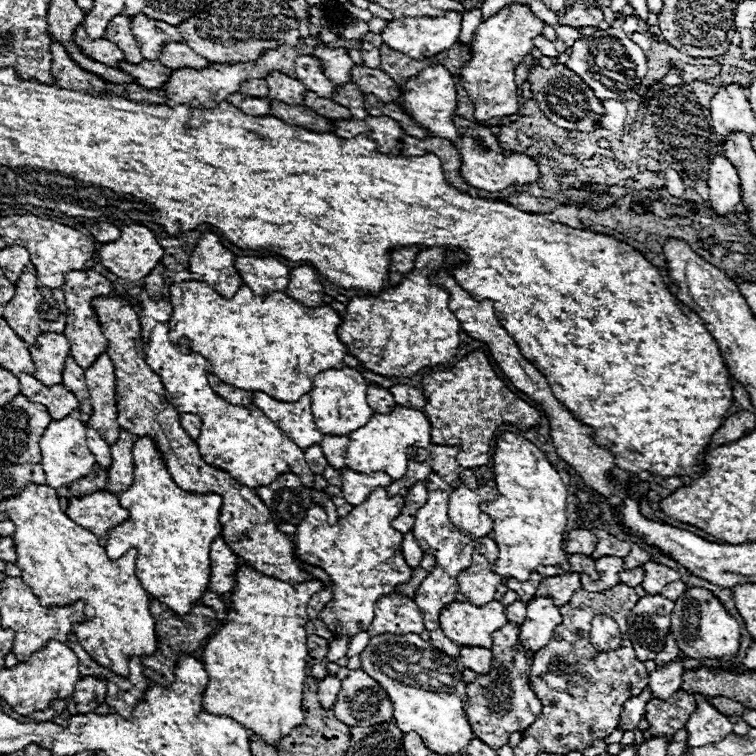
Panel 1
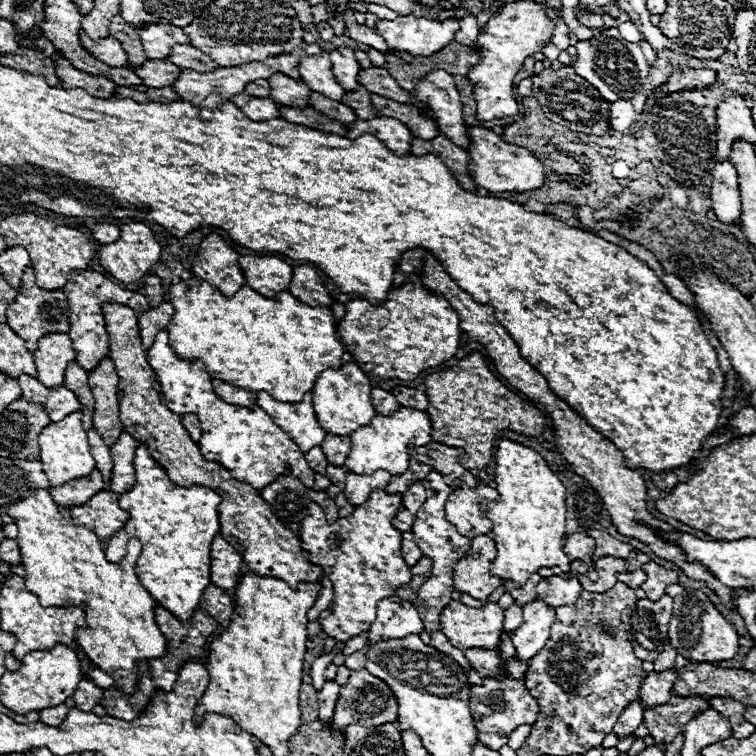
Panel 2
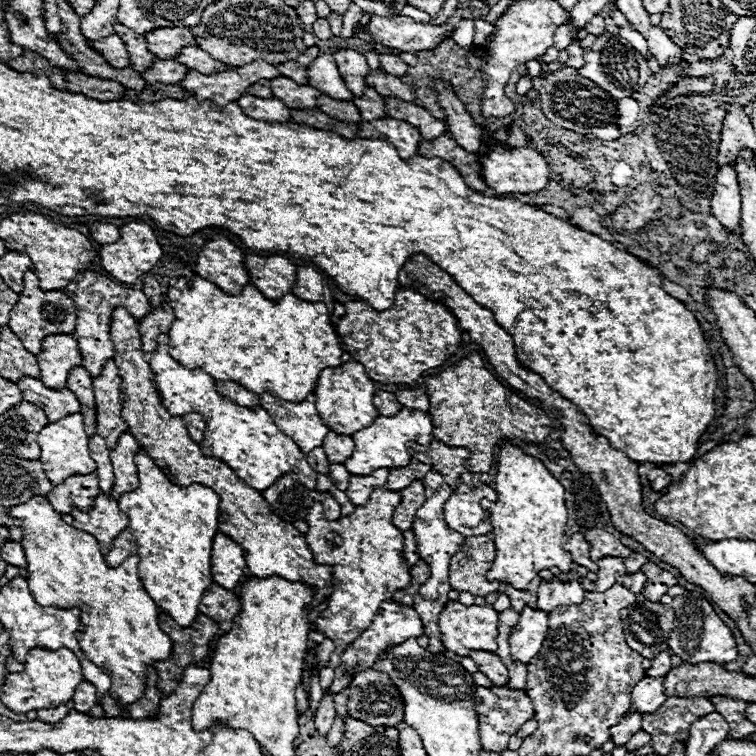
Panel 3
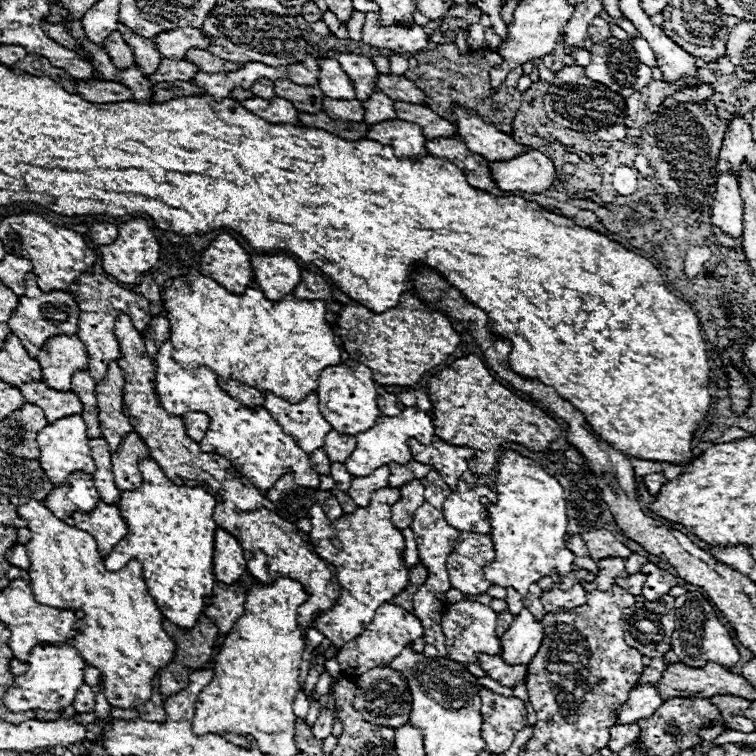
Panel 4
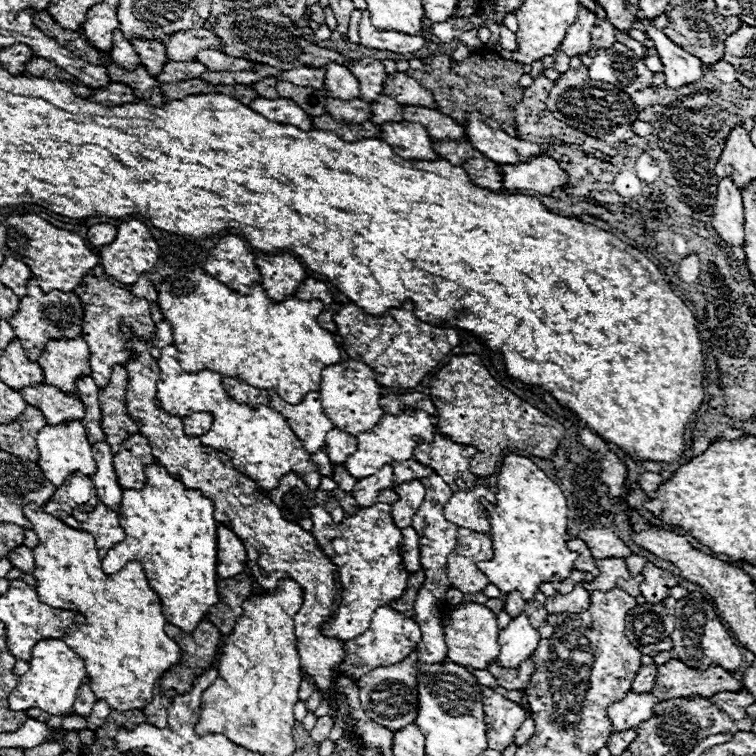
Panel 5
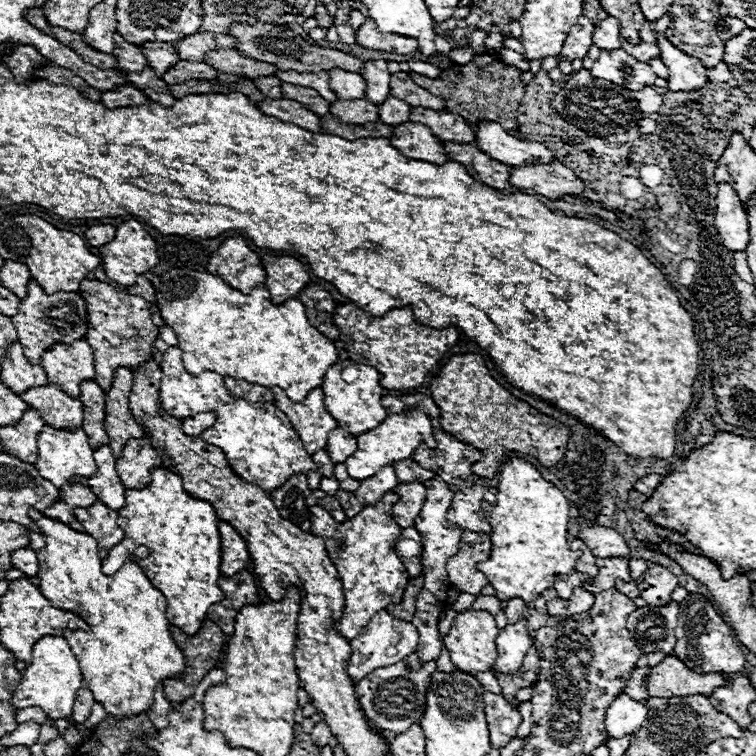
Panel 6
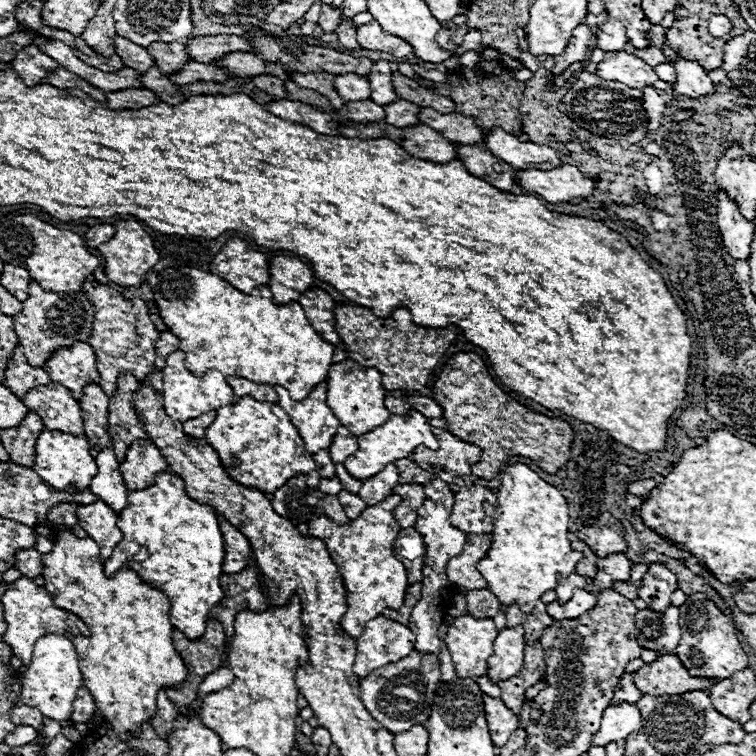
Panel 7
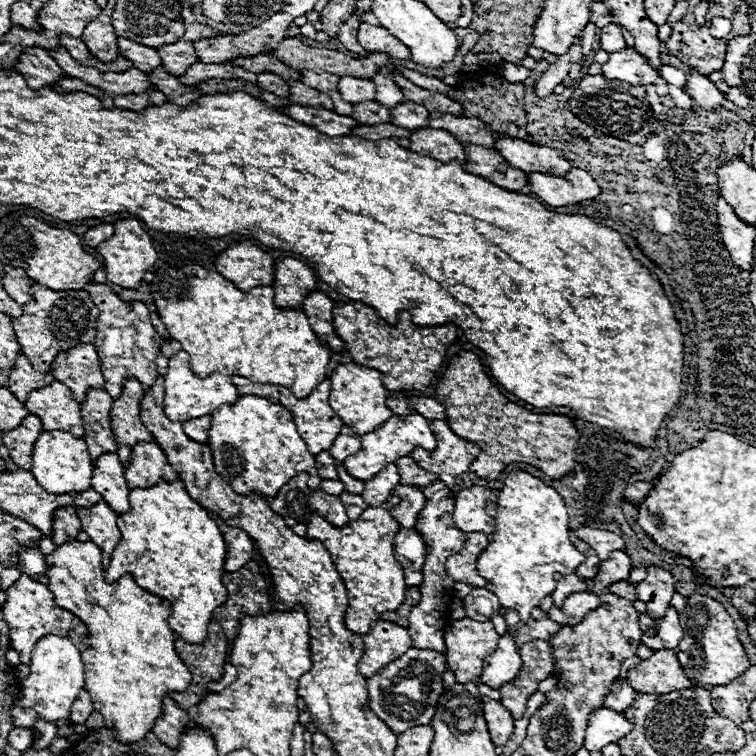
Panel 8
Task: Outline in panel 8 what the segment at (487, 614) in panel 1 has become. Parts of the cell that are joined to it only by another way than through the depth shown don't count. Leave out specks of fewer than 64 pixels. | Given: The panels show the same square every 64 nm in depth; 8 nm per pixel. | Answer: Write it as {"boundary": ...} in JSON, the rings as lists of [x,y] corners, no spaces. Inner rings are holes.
{"boundary":[[[470,618],[450,620],[444,630],[448,668],[456,682],[472,682],[482,674],[482,664],[496,650],[498,634],[490,620],[476,622]]]}

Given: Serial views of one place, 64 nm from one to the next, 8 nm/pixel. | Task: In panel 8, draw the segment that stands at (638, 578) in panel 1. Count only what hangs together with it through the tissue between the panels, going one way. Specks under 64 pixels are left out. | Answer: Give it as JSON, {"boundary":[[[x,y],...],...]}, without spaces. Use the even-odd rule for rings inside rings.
{"boundary":[[[618,582],[618,584],[612,584],[608,586],[608,592],[612,592],[614,596],[622,596],[630,602],[636,600],[636,584],[628,584],[628,582]]]}

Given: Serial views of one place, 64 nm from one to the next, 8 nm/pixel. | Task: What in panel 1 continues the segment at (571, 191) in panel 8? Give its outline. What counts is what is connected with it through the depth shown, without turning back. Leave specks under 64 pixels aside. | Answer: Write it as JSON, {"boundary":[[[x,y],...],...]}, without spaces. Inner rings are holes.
{"boundary":[[[458,116],[454,118],[454,124],[460,130],[460,140],[454,144],[462,154],[462,178],[466,178],[466,182],[470,186],[480,188],[480,190],[488,190],[488,192],[498,192],[508,186],[516,186],[516,184],[526,186],[526,184],[540,180],[540,170],[538,170],[536,162],[526,154],[516,154],[516,152],[504,154],[504,150],[500,148],[500,142],[490,132],[490,128],[468,122]]]}

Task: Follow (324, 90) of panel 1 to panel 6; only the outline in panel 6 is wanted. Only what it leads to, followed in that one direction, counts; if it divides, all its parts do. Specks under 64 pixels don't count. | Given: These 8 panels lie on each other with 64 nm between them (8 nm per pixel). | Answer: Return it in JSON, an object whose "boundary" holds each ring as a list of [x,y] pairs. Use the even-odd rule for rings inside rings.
{"boundary":[[[338,68],[330,72],[330,88],[336,92],[340,100],[352,100],[352,96],[366,94],[366,82],[360,74],[338,70]]]}

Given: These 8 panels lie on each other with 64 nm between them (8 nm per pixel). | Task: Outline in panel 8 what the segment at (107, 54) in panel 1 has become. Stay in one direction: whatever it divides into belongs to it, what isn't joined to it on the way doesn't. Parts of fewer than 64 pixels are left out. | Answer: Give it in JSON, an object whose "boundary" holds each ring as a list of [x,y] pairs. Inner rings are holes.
{"boundary":[[[118,38],[118,48],[120,48],[120,56],[132,60],[132,64],[142,72],[152,72],[152,68],[162,66],[162,60],[160,60],[156,48],[136,44],[128,38]]]}

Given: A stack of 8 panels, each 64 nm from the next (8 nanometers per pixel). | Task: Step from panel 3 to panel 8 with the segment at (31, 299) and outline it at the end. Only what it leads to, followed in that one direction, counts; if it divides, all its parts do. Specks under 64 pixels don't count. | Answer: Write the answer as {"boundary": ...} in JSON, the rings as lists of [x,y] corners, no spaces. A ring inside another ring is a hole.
{"boundary":[[[32,284],[32,300],[22,306],[24,314],[14,318],[16,336],[22,354],[28,356],[30,364],[38,372],[50,372],[50,366],[58,352],[74,348],[76,344],[94,344],[98,308],[86,290],[80,292],[52,292],[40,284]]]}

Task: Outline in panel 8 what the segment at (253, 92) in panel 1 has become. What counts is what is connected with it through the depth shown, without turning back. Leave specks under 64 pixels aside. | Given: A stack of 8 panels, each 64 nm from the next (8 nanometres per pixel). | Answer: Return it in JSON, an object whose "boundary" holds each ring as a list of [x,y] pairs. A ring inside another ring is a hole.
{"boundary":[[[262,72],[258,74],[258,82],[256,82],[260,88],[276,94],[276,96],[282,96],[282,98],[288,98],[290,96],[290,88],[288,88],[288,82],[282,80],[278,74],[272,74],[272,72]]]}

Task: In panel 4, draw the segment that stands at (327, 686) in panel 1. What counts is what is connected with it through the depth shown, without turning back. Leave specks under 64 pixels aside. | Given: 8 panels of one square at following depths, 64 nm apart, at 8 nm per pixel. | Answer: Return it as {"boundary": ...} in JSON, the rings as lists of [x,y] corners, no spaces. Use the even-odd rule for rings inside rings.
{"boundary":[[[322,710],[316,724],[312,726],[312,734],[318,738],[318,740],[324,740],[330,732],[332,732],[332,724],[334,724],[334,718],[330,714],[330,710]]]}

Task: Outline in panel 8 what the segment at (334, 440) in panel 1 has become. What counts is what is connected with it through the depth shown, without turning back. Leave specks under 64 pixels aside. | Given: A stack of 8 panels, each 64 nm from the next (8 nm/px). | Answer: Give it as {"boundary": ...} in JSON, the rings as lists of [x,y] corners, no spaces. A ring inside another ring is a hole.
{"boundary":[[[344,426],[344,428],[342,428],[342,432],[340,432],[340,436],[336,436],[336,442],[330,446],[330,450],[328,450],[328,452],[332,454],[332,458],[334,458],[334,460],[342,462],[344,458],[348,458],[348,456],[356,454],[360,448],[362,448],[360,436],[356,436],[356,432],[354,432],[352,428]]]}

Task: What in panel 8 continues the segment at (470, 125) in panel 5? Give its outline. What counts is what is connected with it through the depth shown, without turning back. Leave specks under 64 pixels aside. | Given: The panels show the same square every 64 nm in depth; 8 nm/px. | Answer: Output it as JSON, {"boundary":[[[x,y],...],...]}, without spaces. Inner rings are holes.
{"boundary":[[[500,136],[494,148],[504,156],[504,160],[508,160],[508,164],[524,172],[548,172],[552,176],[564,176],[564,172],[572,168],[572,164],[564,160],[554,148],[534,146],[518,138]]]}

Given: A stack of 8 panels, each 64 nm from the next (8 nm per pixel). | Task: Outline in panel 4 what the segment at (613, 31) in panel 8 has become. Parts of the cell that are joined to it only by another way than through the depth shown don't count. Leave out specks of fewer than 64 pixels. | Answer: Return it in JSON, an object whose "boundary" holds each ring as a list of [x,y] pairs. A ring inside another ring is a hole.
{"boundary":[[[594,18],[592,20],[592,24],[590,24],[590,40],[592,40],[592,44],[602,44],[602,42],[606,42],[610,36],[612,36],[612,32],[610,32],[610,24],[604,20],[604,18]]]}

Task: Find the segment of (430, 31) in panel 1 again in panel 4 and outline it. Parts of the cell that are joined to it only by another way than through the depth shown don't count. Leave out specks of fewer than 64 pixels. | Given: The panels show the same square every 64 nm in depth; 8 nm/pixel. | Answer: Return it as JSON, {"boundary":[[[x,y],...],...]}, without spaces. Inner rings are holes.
{"boundary":[[[366,12],[366,20],[362,26],[362,42],[374,48],[386,48],[394,50],[398,54],[412,54],[428,46],[430,38],[422,30],[422,26],[380,26],[378,24],[378,14]]]}

